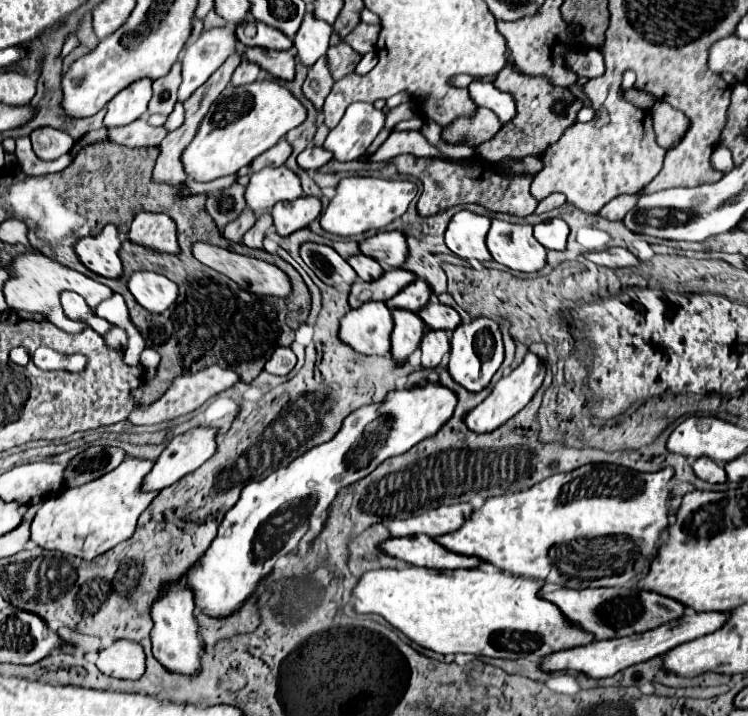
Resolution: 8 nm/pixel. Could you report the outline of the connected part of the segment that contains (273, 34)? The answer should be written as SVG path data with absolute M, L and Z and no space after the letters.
M255 21L255 27L257 27L257 35L255 37L247 37L245 31L243 31L243 25L237 29L237 37L243 45L247 47L265 47L265 49L289 49L293 45L293 41L281 33L279 29L273 29L261 21Z

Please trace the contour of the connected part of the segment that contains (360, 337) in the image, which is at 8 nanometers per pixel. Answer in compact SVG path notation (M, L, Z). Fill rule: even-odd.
M371 301L367 305L361 305L359 309L351 309L343 319L341 319L341 331L339 337L351 345L357 353L363 355L389 355L391 351L391 329L393 329L393 317L389 307L383 301Z

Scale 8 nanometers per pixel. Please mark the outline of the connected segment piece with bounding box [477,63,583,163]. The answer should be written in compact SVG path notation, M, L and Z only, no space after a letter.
M511 63L497 75L495 87L515 97L515 103L519 105L519 117L515 117L511 125L501 127L493 139L477 147L477 153L491 163L499 163L503 159L521 161L523 157L529 155L541 155L575 123L575 117L583 107L583 101L573 93L569 93L569 89L555 87L541 77L521 77L521 73L515 73L515 69L511 69Z

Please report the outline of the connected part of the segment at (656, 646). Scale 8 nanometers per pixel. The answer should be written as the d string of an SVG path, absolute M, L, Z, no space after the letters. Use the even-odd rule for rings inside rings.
M689 611L683 617L669 621L665 625L659 625L647 633L639 633L639 635L629 635L623 639L609 639L609 641L593 641L591 645L583 645L583 647L575 647L575 649L567 649L563 653L553 653L549 655L543 663L541 669L545 671L561 671L561 669L571 669L571 671L583 671L589 677L601 679L601 677L611 677L617 671L631 667L635 663L643 663L649 661L657 655L663 655L667 651L671 651L673 647L693 641L697 637L709 635L715 629L719 629L721 625L727 623L727 619L731 617L731 611L705 611L705 613L697 613L697 611Z

